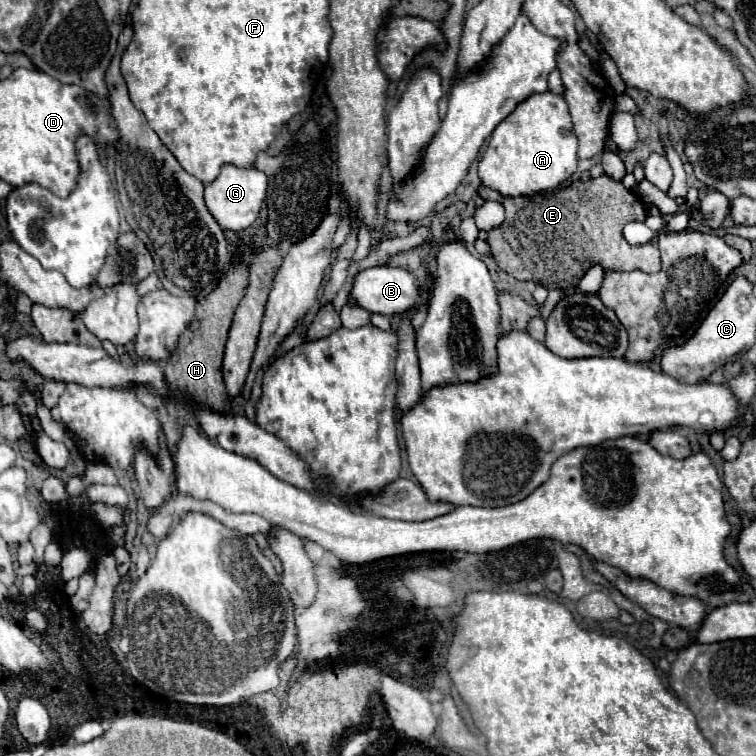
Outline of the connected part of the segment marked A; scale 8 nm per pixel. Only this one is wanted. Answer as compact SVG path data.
M535 92L493 130L479 162L479 178L503 196L529 196L557 188L577 170L577 160L577 138L565 98Z

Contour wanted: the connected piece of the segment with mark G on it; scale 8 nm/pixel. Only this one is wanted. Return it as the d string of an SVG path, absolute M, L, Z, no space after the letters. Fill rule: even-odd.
M225 164L221 168L221 174L217 176L217 180L213 180L211 184L205 186L205 202L207 202L209 212L215 216L215 220L219 222L219 226L223 230L241 232L259 218L259 210L265 200L265 192L267 192L267 176L261 170L237 168L233 164Z

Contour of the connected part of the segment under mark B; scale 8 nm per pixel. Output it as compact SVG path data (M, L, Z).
M375 266L375 268L365 268L353 278L353 288L347 294L347 304L349 306L359 306L365 308L367 312L377 312L377 314L403 314L409 308L415 306L417 302L417 286L415 278L411 272L403 268L389 268L389 266Z

